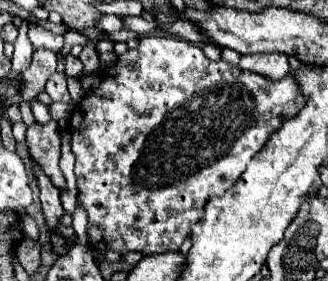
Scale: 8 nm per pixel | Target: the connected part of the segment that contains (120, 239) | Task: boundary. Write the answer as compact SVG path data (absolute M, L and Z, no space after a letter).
M165 36L141 38L139 46L135 50L127 50L125 54L121 54L117 58L117 62L111 68L101 72L101 84L93 92L89 92L75 106L75 110L71 114L71 122L69 122L69 130L73 130L71 148L73 148L73 154L75 154L77 188L79 188L79 194L81 194L81 202L83 202L87 214L89 214L89 232L87 232L87 236L89 236L91 248L97 250L97 252L115 250L115 252L121 252L121 254L127 254L131 250L139 250L143 254L177 252L179 246L183 244L183 240L191 234L191 228L203 218L203 208L205 208L207 200L227 192L233 186L233 182L243 174L243 170L247 168L251 158L263 148L269 134L273 130L277 130L277 126L281 124L281 118L293 116L303 104L305 104L305 98L301 96L299 86L295 86L293 74L287 74L285 78L281 78L277 82L271 82L265 76L259 76L259 74L249 72L249 70L241 70L239 66L231 66L223 60L211 62L199 46L195 46L187 40L165 38Z

